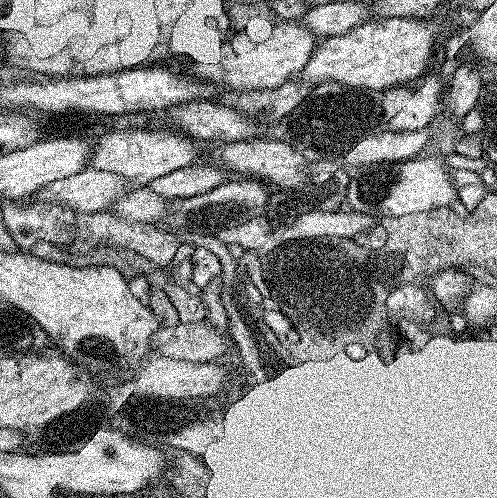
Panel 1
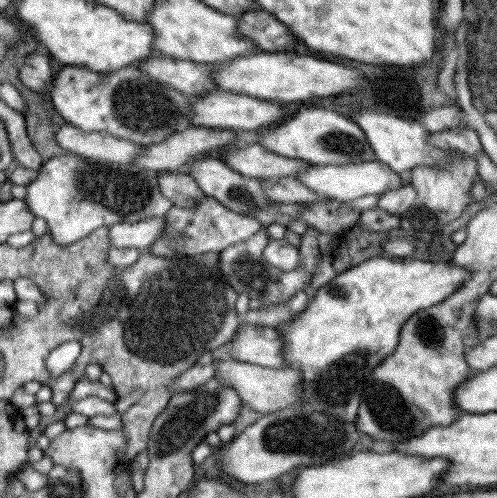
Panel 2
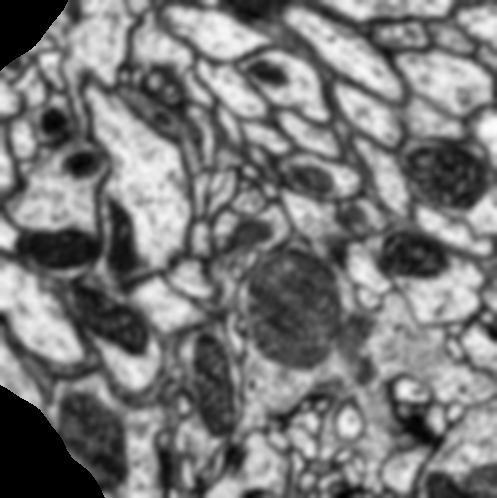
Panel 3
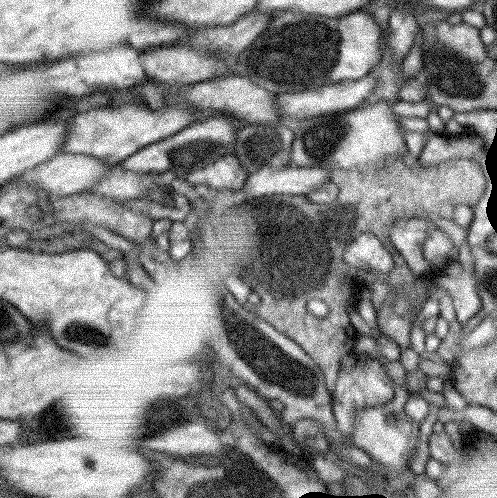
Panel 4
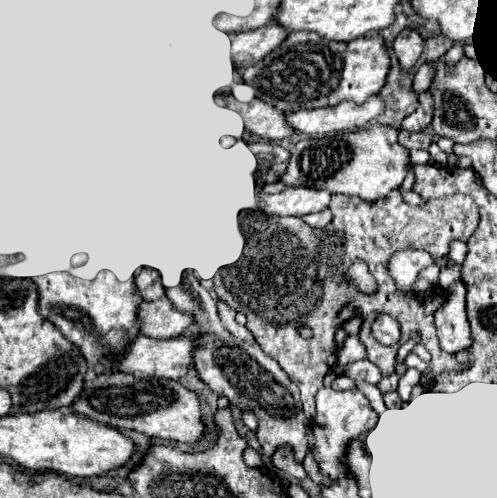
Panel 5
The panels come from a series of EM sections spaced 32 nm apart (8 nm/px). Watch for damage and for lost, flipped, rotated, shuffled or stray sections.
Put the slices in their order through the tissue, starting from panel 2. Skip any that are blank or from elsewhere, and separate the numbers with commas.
2, 3, 5, 4, 1

